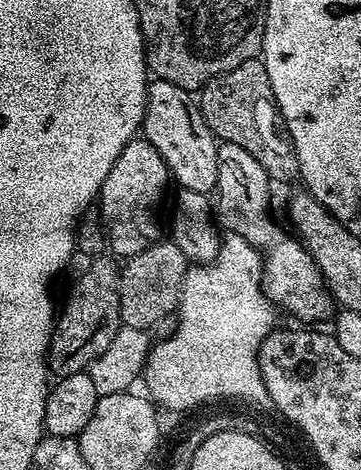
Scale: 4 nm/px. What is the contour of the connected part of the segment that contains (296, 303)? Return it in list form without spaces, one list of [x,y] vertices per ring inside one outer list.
[[[222,142],[219,146],[219,162],[217,163],[217,183],[214,192],[219,193],[219,205],[217,201],[217,221],[224,230],[230,231],[234,236],[244,237],[253,248],[258,249],[263,255],[264,288],[267,298],[272,305],[283,309],[287,313],[292,313],[299,323],[319,323],[315,321],[327,321],[331,317],[331,312],[337,309],[336,302],[331,296],[327,282],[323,279],[323,272],[317,267],[317,263],[312,259],[311,253],[303,246],[298,236],[286,233],[277,222],[271,218],[271,188],[273,182],[267,176],[267,169],[253,159],[245,151],[245,147],[237,147],[237,143]]]

